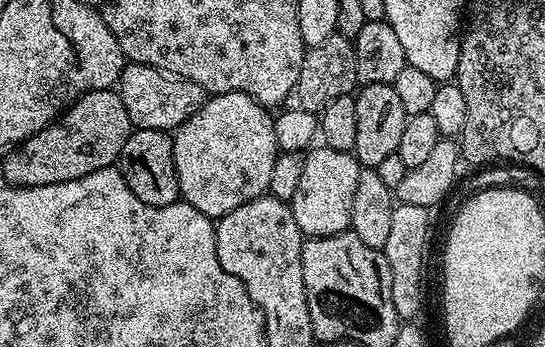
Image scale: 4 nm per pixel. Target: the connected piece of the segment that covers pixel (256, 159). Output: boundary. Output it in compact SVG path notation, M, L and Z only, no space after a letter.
M240 92L212 95L179 128L174 129L173 162L180 197L201 214L218 218L264 195L280 148L275 137L275 119L264 105Z

